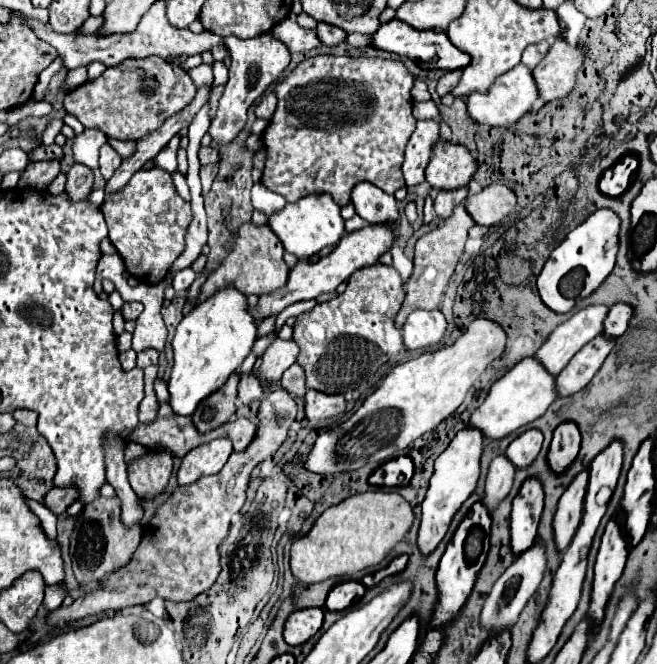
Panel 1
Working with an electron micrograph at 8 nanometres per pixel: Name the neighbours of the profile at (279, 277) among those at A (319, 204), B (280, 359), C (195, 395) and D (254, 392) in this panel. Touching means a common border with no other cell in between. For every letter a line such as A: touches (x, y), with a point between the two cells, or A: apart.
A: touches (276, 236)
B: apart
C: touches (223, 286)
D: apart

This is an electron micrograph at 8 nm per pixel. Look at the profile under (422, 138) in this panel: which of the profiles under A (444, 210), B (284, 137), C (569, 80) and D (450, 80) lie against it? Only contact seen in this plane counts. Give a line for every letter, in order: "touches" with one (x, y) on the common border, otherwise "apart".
A: apart
B: touches (404, 154)
C: apart
D: apart

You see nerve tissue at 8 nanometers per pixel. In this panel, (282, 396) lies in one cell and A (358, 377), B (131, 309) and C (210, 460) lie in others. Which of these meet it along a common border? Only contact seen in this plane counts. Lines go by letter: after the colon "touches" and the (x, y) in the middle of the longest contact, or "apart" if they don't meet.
A: apart
B: apart
C: touches (208, 475)

